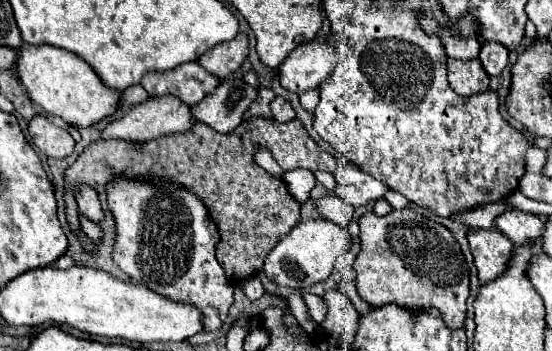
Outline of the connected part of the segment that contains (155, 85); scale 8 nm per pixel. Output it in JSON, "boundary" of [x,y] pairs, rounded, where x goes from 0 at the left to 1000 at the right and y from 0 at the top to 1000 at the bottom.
{"boundary":[[[346,174],[346,179],[332,179],[317,197],[306,197],[306,202],[277,202],[277,208],[266,208],[259,225],[255,225],[255,242],[263,248],[263,259],[274,271],[274,276],[288,276],[288,271],[317,271],[324,276],[328,288],[342,293],[346,305],[357,299],[371,271],[382,271],[382,259],[389,259],[397,248],[397,219],[382,214],[379,202],[371,202],[368,191],[361,191],[357,174]]]}

